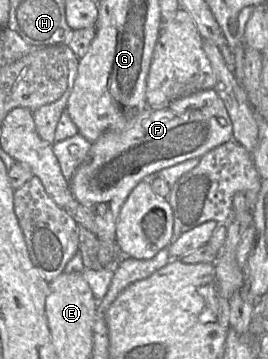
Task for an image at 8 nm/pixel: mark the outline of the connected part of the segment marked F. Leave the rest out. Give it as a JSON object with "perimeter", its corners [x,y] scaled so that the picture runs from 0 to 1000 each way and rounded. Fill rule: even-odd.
{"perimeter":[[[787,245],[668,273],[608,304],[552,298],[459,362],[399,362],[340,398],[325,443],[284,471],[257,504],[257,524],[280,557],[343,591],[362,632],[358,660],[369,671],[362,727],[377,747],[425,744],[444,730],[433,674],[437,607],[470,552],[522,504],[612,468],[701,443],[750,440],[784,418],[866,384],[866,340],[840,290]]]}

